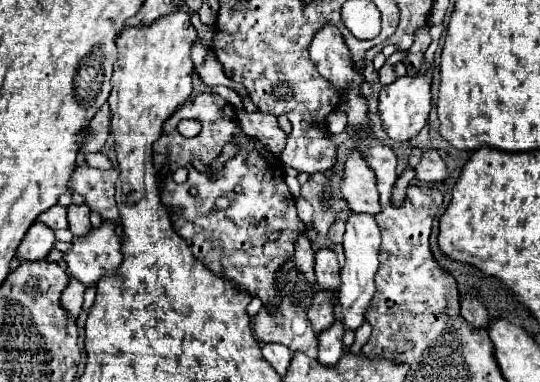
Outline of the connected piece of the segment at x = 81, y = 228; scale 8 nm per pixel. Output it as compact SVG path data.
M87 205L69 207L69 231L75 237L85 237L93 229L91 221L89 221L89 213L91 213L91 209Z

